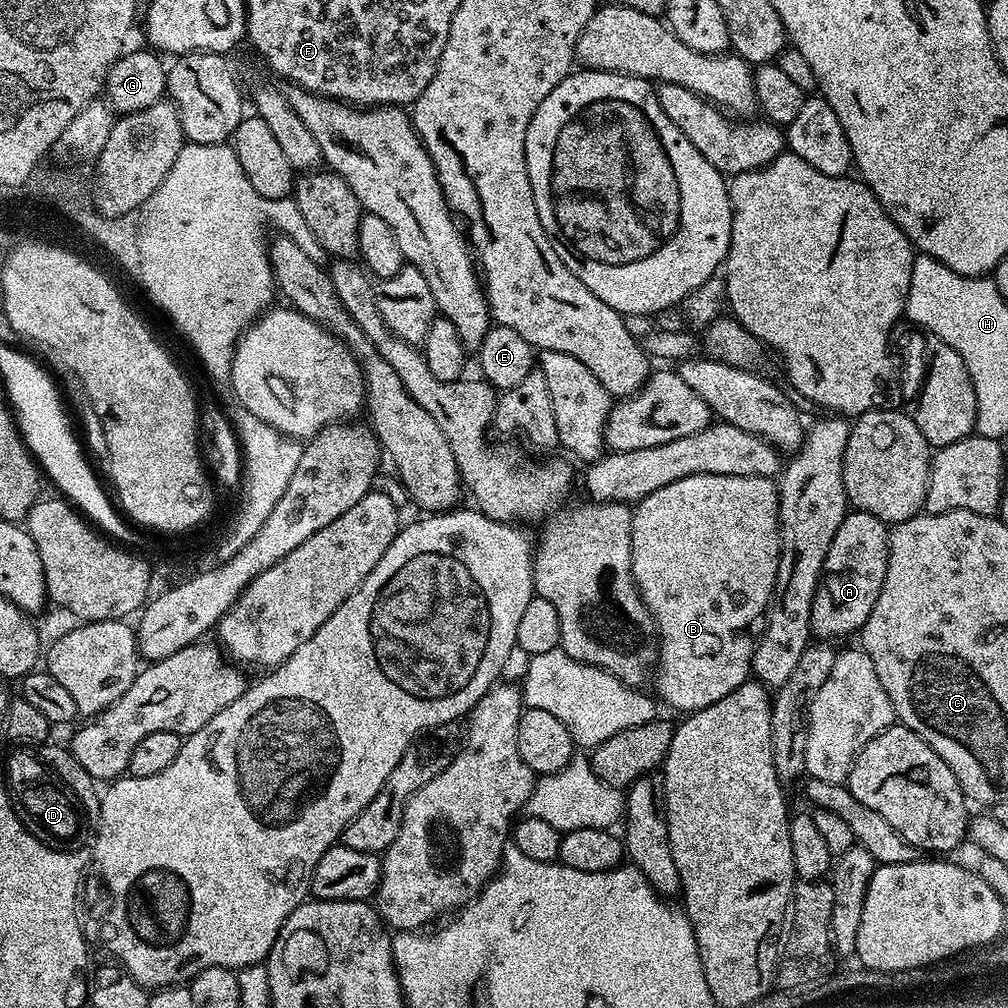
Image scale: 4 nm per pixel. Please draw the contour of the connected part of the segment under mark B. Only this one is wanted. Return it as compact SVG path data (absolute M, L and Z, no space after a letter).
M698 474L690 478L682 478L678 482L670 482L670 486L662 486L662 490L654 490L654 494L650 494L635 505L632 514L632 577L636 580L636 588L640 592L642 602L656 620L660 646L654 669L654 684L656 680L655 695L660 700L664 699L672 708L681 708L681 713L691 714L699 708L705 708L726 698L726 694L730 694L749 679L752 670L752 651L756 649L756 640L748 635L751 634L752 627L756 623L757 627L767 613L768 604L772 600L772 591L776 585L779 557L780 490L777 481L767 476Z

